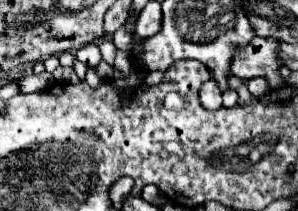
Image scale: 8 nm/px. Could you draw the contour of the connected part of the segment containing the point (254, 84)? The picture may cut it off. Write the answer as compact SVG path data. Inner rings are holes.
M262 77L248 80L247 87L255 98L264 96L269 90L266 80Z

